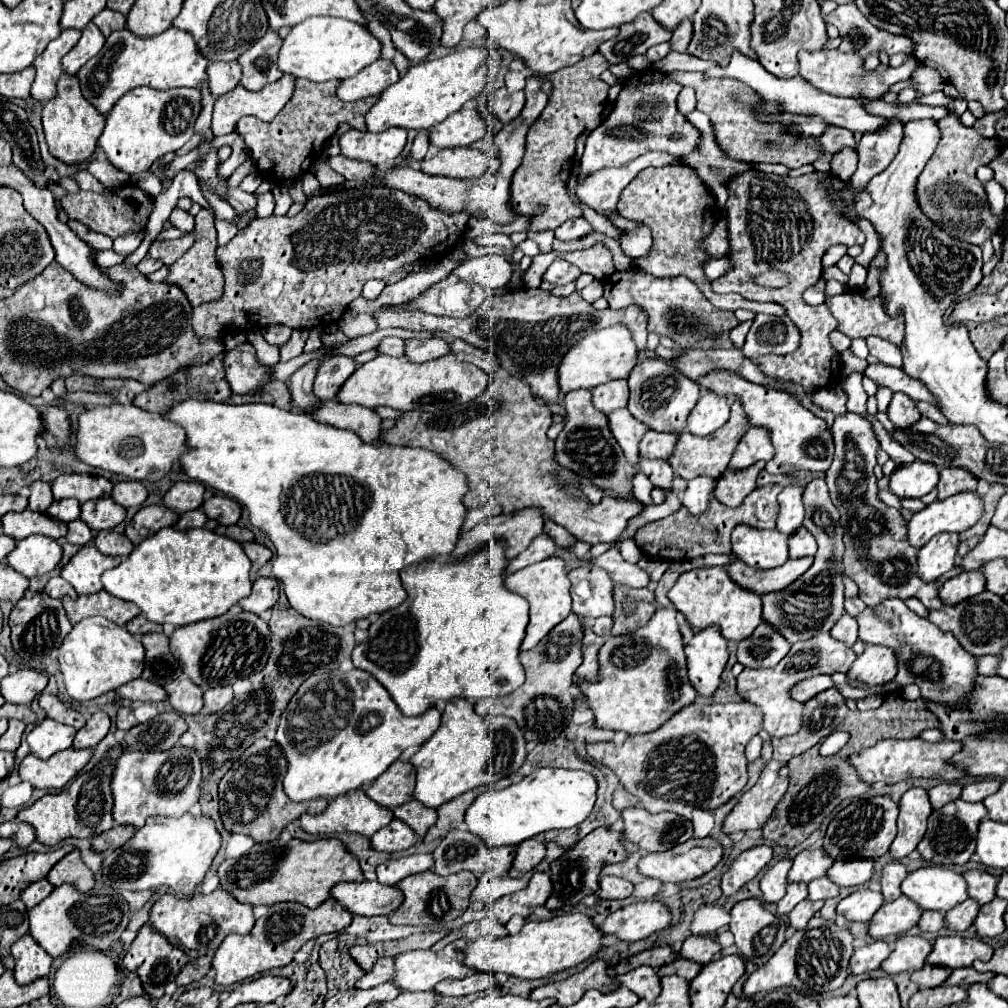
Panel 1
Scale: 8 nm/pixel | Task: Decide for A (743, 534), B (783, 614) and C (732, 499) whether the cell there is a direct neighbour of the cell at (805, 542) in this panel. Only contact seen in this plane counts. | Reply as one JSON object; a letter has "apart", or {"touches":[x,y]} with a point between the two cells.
{"A":{"touches":[787,547]},"B":{"touches":[813,536]},"C":"apart"}

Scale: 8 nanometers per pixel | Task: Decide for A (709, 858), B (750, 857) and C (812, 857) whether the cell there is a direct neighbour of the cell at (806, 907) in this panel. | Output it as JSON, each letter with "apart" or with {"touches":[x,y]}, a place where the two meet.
{"A":"apart","B":"apart","C":"apart"}

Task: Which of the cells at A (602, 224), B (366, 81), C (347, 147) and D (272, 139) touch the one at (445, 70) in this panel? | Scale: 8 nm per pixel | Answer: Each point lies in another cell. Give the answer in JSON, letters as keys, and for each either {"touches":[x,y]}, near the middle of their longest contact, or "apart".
{"A":"apart","B":{"touches":[389,85]},"C":{"touches":[386,130]},"D":{"touches":[366,112]}}

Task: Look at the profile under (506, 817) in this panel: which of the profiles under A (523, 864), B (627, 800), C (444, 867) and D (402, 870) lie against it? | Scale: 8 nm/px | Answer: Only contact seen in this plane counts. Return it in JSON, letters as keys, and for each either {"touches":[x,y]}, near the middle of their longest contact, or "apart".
{"A":{"touches":[526,840]},"B":"apart","C":{"touches":[487,844]},"D":"apart"}

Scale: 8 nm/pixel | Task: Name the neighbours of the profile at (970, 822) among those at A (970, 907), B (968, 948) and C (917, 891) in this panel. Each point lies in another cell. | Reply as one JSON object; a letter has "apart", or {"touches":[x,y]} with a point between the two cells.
{"A":"apart","B":"apart","C":{"touches":[941,865]}}

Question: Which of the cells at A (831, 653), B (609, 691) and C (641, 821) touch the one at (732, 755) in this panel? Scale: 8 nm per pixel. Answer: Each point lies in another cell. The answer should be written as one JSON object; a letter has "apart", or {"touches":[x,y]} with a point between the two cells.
{"A":{"touches":[756,707]},"B":{"touches":[669,719]},"C":{"touches":[663,811]}}

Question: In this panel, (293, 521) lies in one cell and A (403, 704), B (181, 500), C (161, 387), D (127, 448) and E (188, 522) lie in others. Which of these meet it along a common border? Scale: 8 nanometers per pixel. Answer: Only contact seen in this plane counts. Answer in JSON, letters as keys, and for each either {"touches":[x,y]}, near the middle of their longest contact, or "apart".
{"A":{"touches":[403,586]},"B":{"touches":[197,481]},"C":{"touches":[196,397]},"D":{"touches":[181,430]},"E":"apart"}

